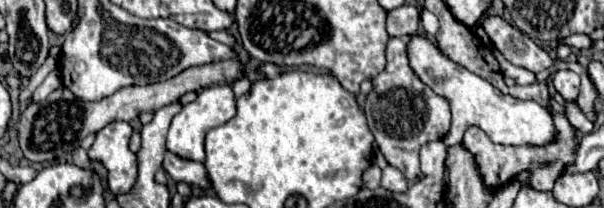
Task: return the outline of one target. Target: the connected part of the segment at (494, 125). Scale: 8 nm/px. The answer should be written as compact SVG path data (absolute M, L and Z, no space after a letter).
M412 34L408 42L408 58L414 74L428 84L438 96L444 96L450 102L452 110L452 128L444 136L446 146L456 146L462 142L462 134L466 128L476 126L488 134L488 138L496 144L548 144L554 138L552 116L538 102L524 102L514 96L502 94L484 78L472 74L464 66L452 62L440 48L422 34Z

